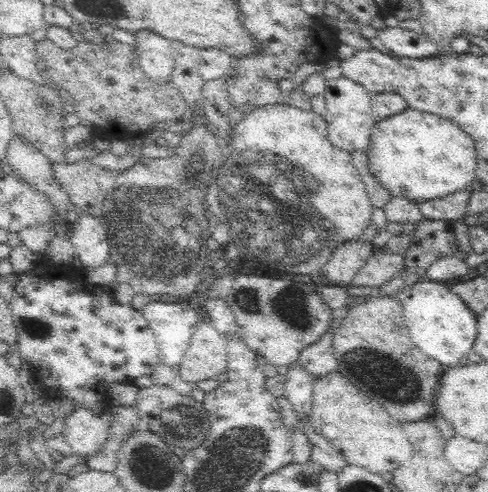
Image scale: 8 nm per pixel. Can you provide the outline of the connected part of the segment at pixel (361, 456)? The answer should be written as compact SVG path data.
M336 371L314 380L309 421L316 433L324 436L336 451L340 450L348 464L368 466L372 472L392 472L412 454L402 426L382 406L366 404L366 394Z

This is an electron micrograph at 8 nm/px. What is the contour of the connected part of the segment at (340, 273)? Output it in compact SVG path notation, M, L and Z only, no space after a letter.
M345 242L340 248L335 248L321 272L330 285L346 287L352 282L358 268L373 255L374 246L360 242Z

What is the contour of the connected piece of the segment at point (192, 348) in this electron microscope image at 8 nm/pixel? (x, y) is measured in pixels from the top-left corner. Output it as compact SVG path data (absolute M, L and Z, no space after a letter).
M198 322L178 365L180 377L196 383L224 373L227 338L212 328L212 324Z

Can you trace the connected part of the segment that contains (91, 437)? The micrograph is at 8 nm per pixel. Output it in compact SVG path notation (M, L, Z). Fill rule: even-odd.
M107 401L103 413L82 407L66 418L63 438L76 455L96 455L103 450L112 420L109 406Z

